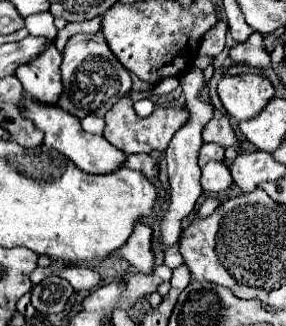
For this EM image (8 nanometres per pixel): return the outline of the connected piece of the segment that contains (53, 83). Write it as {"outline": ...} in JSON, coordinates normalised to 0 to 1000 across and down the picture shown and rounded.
{"outline":[[[189,135],[168,141],[126,184],[56,215],[56,239],[77,252],[84,282],[154,319],[196,319],[217,282],[217,239],[210,239],[210,190],[217,172]]]}

